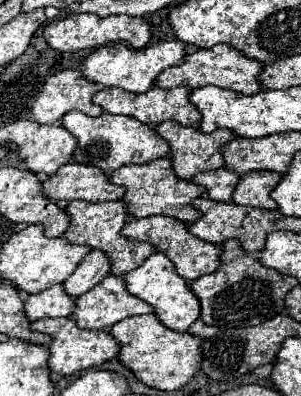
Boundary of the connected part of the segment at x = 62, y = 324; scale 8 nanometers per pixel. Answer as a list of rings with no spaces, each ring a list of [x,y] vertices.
[[[45,318],[45,320],[37,320],[31,322],[29,326],[31,330],[49,334],[53,340],[49,344],[49,370],[61,376],[73,376],[81,370],[93,368],[93,366],[101,366],[101,362],[107,362],[109,358],[117,356],[117,342],[113,340],[113,336],[105,330],[81,330],[73,320],[69,318]]]

